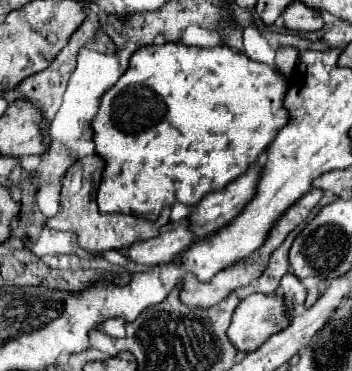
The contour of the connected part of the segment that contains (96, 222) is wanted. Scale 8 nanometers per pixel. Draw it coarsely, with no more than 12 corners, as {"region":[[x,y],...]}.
{"region":[[86,156],[68,168],[60,210],[44,224],[76,234],[90,254],[156,238],[170,220],[100,214],[104,162]]}

